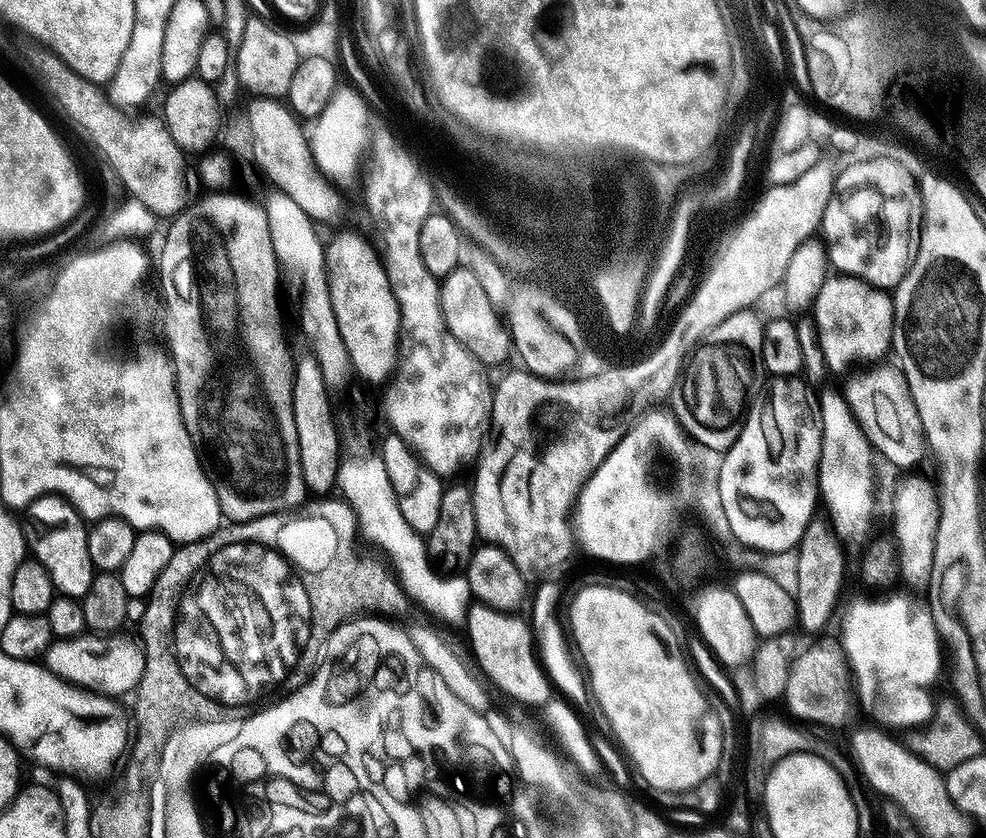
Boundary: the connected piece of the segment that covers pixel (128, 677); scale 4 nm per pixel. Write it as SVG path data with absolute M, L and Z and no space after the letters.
M85 634L69 640L53 639L42 657L44 667L50 669L75 688L97 692L99 696L121 698L135 693L144 673L144 649L125 634Z

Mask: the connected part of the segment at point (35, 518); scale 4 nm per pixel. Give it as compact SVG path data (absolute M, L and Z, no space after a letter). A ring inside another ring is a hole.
M39 496L26 509L28 517L22 520L24 543L31 559L46 566L50 582L61 596L82 598L90 590L94 569L90 550L86 550L88 528L86 521L63 496Z

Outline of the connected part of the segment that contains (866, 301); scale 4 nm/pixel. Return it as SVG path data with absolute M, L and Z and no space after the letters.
M829 275L822 282L822 290L818 290L818 298L810 309L810 316L816 321L816 333L829 373L851 373L855 364L868 366L883 361L883 356L889 355L894 310L892 296L883 288L867 284L865 280L854 280L850 276Z

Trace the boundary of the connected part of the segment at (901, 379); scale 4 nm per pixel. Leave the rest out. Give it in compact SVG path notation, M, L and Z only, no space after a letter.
M893 365L884 366L867 369L863 371L866 373L858 376L853 375L844 389L844 397L873 449L898 468L912 468L924 458L926 460L929 453L922 418L918 417L917 404L912 400L904 372Z

